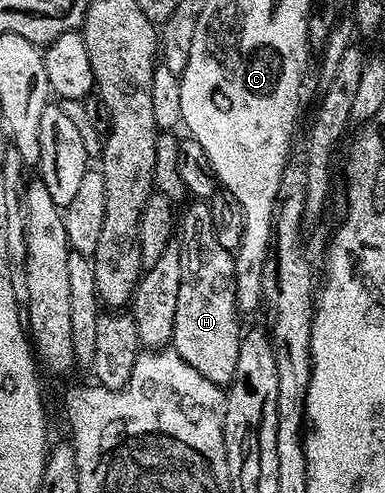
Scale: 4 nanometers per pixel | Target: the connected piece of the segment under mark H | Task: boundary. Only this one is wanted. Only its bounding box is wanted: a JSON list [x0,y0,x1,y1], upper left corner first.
[170,199,241,387]

